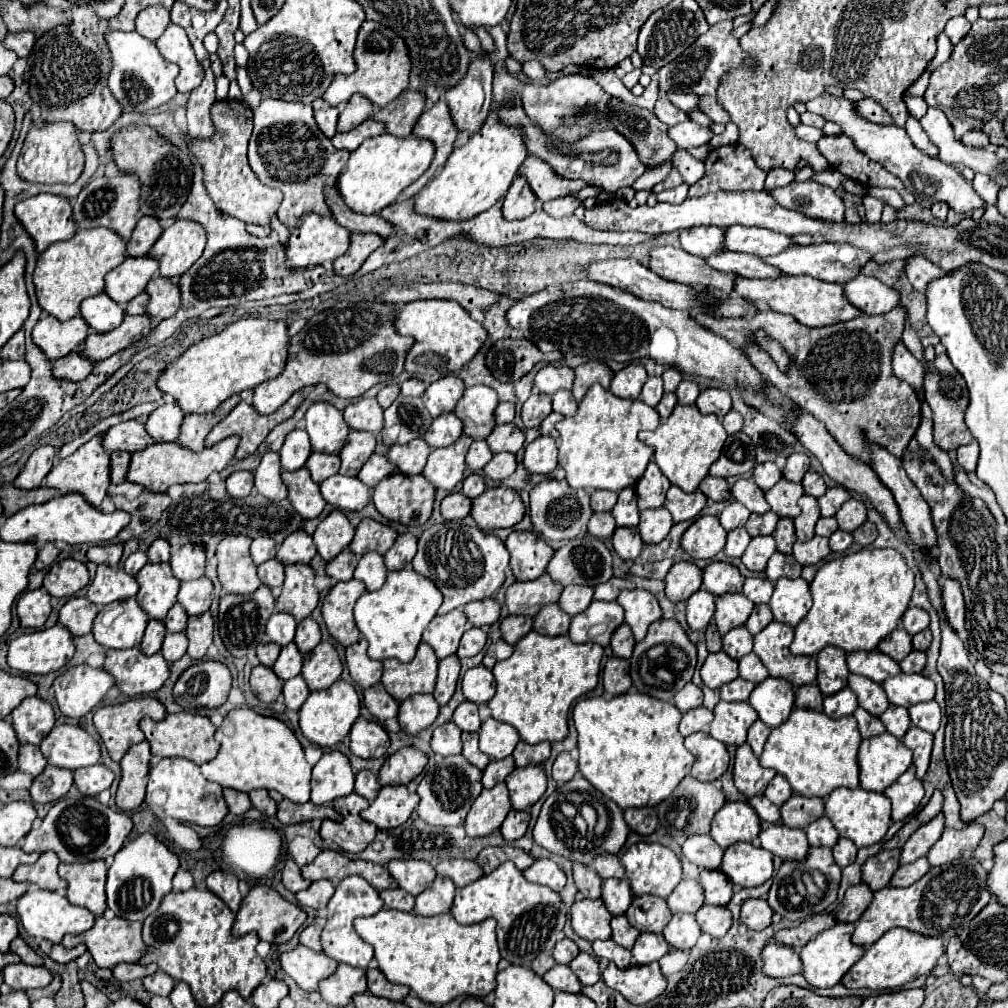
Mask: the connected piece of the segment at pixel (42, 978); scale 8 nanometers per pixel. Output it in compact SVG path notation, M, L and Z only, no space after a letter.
M15 963L3 969L3 979L11 989L27 991L27 989L37 989L37 987L47 987L51 983L51 973L45 967Z

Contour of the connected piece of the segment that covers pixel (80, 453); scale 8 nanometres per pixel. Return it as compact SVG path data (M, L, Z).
M95 435L91 441L81 445L71 457L61 459L51 469L45 483L47 487L55 487L59 493L69 493L69 491L81 493L89 499L89 503L99 507L103 497L107 495L107 487L111 485L111 455L103 449L103 435Z

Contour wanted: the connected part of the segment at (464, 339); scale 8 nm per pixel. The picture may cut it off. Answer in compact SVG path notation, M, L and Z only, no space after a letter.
M411 301L399 309L397 331L401 335L411 335L415 345L411 347L405 371L411 375L431 375L431 373L457 373L465 367L483 347L487 331L481 323L473 321L471 315L453 301Z

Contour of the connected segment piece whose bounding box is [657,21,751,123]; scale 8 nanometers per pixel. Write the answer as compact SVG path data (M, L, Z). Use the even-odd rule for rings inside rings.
M731 21L717 23L713 25L705 35L701 35L687 51L683 51L675 61L667 63L657 71L659 79L659 99L669 99L669 91L679 91L679 93L697 93L701 95L701 111L709 115L715 123L727 123L729 115L727 111L717 103L715 91L719 85L719 79L723 73L739 67L741 63L751 63L749 57L745 57L745 51L739 47L737 39L731 39Z

